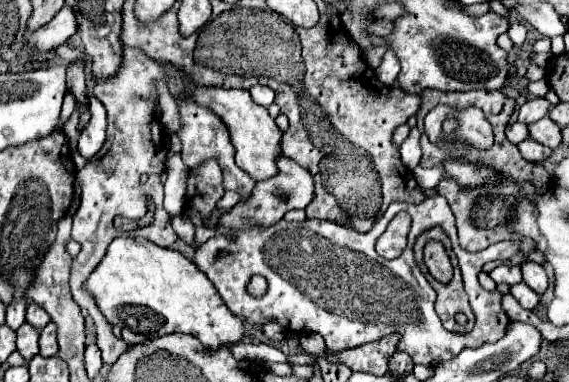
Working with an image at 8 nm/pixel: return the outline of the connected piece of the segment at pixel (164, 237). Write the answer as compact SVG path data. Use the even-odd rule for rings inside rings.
M126 48L122 52L122 66L120 70L110 78L98 78L94 86L94 96L104 104L108 112L108 136L102 146L102 150L92 156L80 172L80 188L82 198L80 206L74 214L74 228L72 238L80 242L82 250L72 262L72 276L70 276L70 288L72 298L80 308L86 308L96 324L96 346L102 352L102 360L106 366L112 366L118 356L126 350L126 342L122 338L116 338L112 334L112 326L102 318L100 310L94 306L94 298L82 290L84 280L90 276L90 272L98 266L98 262L104 258L108 244L118 236L142 236L158 246L172 246L178 236L174 228L170 226L170 214L166 214L162 206L162 182L160 176L166 170L166 160L170 146L166 144L166 130L162 128L156 112L158 112L158 90L156 80L166 82L166 72L160 62L150 58L138 48ZM140 174L148 174L148 180L142 182ZM146 196L152 196L156 204L156 214L150 226L138 228L132 232L120 232L112 226L114 216L128 216L128 218L142 218L146 214Z

